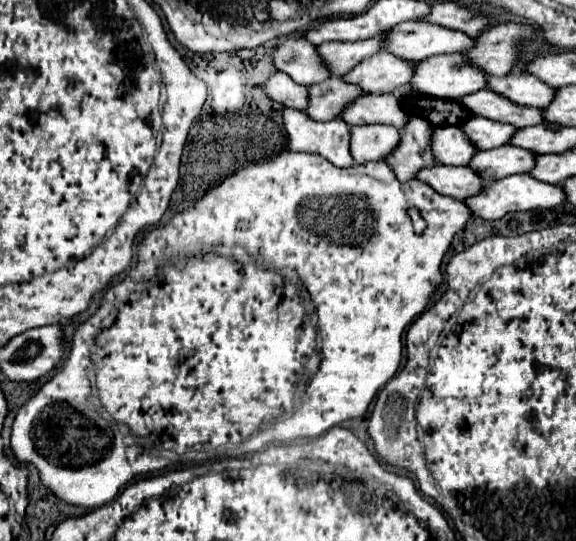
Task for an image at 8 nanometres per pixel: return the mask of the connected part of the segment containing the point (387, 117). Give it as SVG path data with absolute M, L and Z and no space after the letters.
M368 94L364 98L358 98L348 106L342 114L342 120L350 126L356 124L388 124L398 130L402 130L410 116L402 110L400 102L392 94Z

